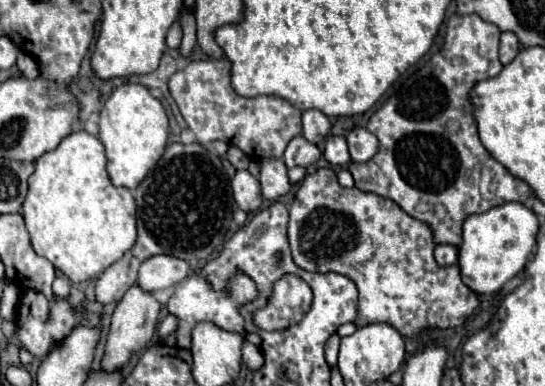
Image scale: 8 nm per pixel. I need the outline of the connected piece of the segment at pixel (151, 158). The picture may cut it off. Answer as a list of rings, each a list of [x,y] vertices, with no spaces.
[[[143,84],[117,86],[107,98],[99,120],[99,138],[107,150],[107,172],[111,182],[129,190],[137,188],[165,152],[167,136],[169,118],[163,104],[149,94],[149,88]]]

